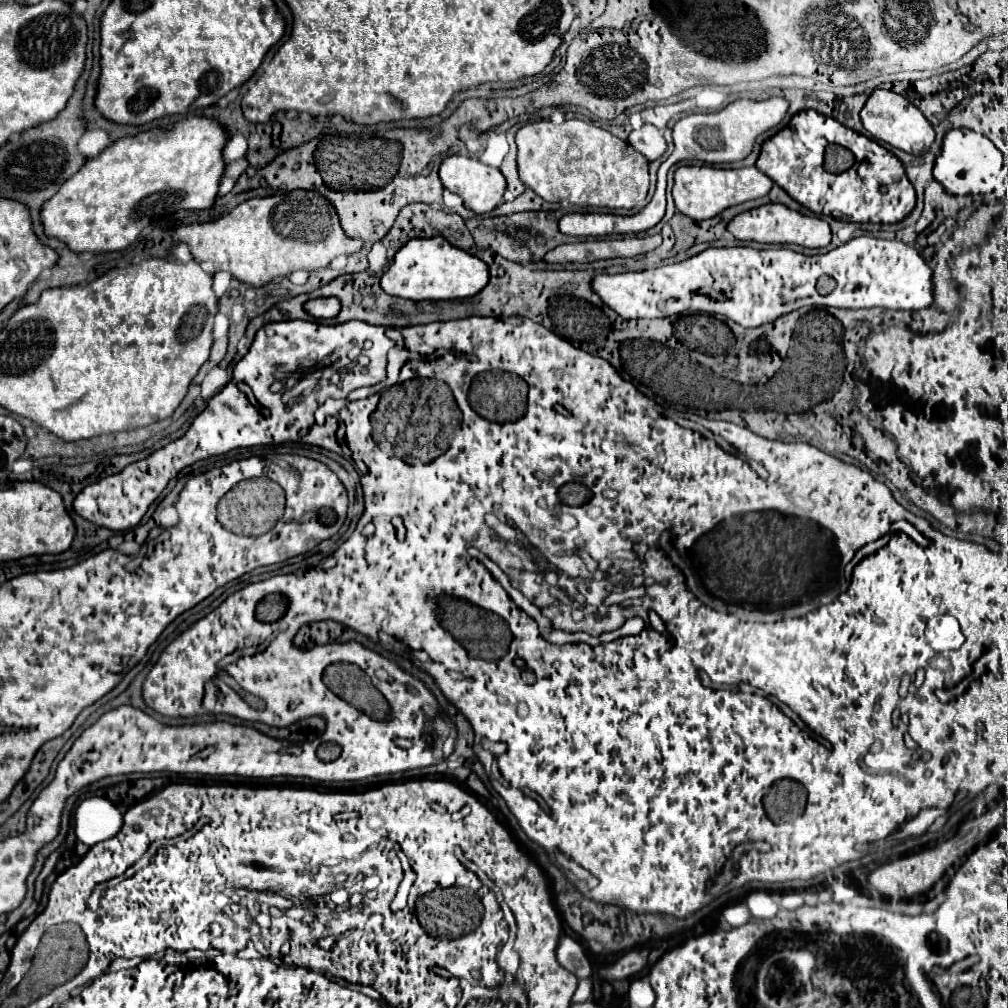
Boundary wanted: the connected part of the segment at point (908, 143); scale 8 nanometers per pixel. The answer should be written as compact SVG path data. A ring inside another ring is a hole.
M876 89L870 95L870 99L866 101L864 109L860 111L860 117L862 117L864 129L870 131L878 141L884 141L906 153L922 153L934 141L934 129L932 129L930 121L920 113L920 109L916 109L908 99L904 99L902 95L896 95L892 91Z

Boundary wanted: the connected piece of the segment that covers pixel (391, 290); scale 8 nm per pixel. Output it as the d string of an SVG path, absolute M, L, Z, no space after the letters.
M444 237L412 239L394 257L390 267L382 275L382 289L388 295L412 299L412 301L444 301L444 299L464 299L474 297L488 285L488 265L450 245Z

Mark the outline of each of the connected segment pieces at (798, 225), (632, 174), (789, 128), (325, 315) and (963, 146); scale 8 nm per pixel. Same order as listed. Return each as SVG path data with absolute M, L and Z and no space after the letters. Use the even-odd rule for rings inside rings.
M762 205L758 209L746 211L742 215L736 215L728 223L728 231L740 239L740 241L758 241L758 243L790 243L790 245L800 245L808 249L820 249L826 247L832 239L830 225L818 217L808 217L798 211L792 211L784 205Z
M572 119L562 125L536 121L516 133L518 173L526 187L544 201L568 199L578 207L632 209L648 193L648 161L626 141L590 121Z
M810 109L794 115L792 121L780 133L776 133L772 139L768 139L762 145L756 167L806 209L840 221L898 223L916 205L916 191L910 185L902 163L888 149L844 127L836 119L820 115ZM828 143L838 143L838 145L828 145ZM858 155L866 157L866 161L860 165L858 165ZM822 157L824 157L824 165L822 165Z
M326 297L326 299L310 299L304 305L304 311L316 321L322 321L322 319L334 319L340 313L340 307L342 305L336 297Z
M952 129L944 137L942 153L934 161L932 175L950 195L978 195L994 191L992 187L998 185L1000 171L1004 169L1004 165L1006 161L1002 151L984 135L970 129Z

